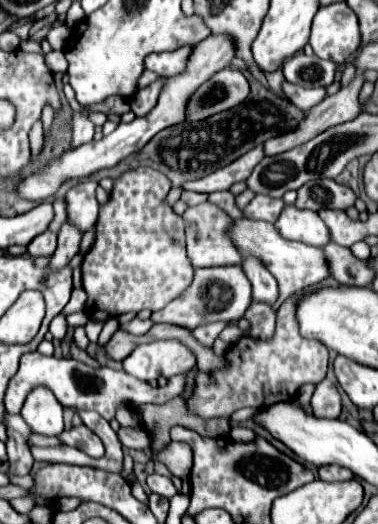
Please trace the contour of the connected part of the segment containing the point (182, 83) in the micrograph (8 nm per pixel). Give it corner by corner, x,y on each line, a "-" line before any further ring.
210,35
206,37
204,41
196,43
194,49
192,49
192,55
188,59
188,67
184,73
176,75
176,77
170,77
160,93
160,99
158,99
158,105
144,117
138,117
130,123
120,123
116,127
114,133
110,133
108,137
102,137
100,141
92,141
92,143
84,143
64,155
60,155
56,161
52,161
42,173
36,173
36,175
30,175
28,179
22,181
20,185
20,195
26,197
26,199
48,199
56,193
56,189
60,187
60,183
64,179
72,179
72,177
88,177
92,175
94,171
100,171
100,169
106,169
106,167
114,167
116,163
120,163
124,157
128,157
130,153
134,151
140,151
156,133
160,133
162,129
170,127
170,125
176,125
180,121
184,121
184,105
190,97
192,91
196,91
204,81
208,81
216,71
224,69
230,65
230,61
234,59
234,43
230,41
230,35

